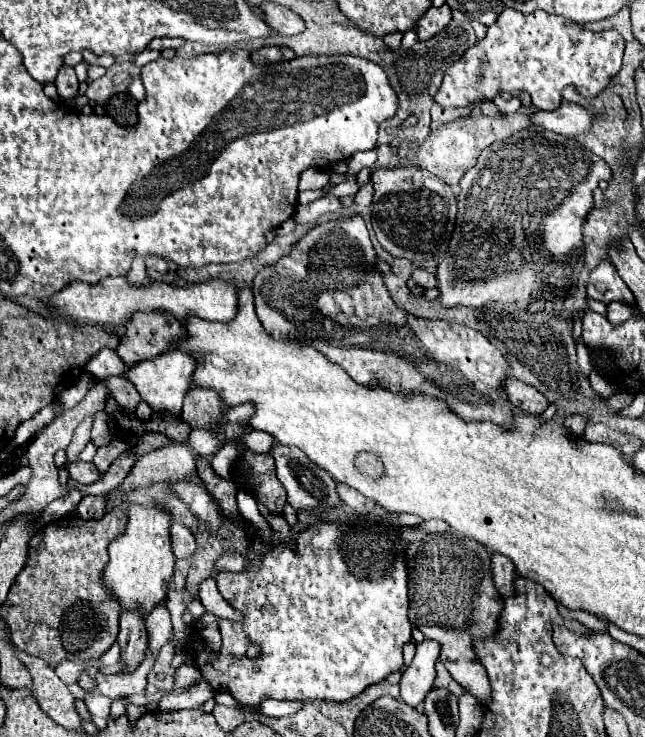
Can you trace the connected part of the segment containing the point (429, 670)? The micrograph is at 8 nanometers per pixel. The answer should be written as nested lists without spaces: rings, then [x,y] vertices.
[[[432,640],[416,644],[414,660],[400,678],[400,698],[412,708],[420,706],[420,702],[424,702],[424,694],[428,694],[428,690],[432,688],[436,676],[434,664],[438,660],[438,654],[440,646]]]

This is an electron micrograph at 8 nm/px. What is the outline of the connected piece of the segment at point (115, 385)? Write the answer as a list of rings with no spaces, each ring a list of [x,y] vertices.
[[[106,376],[104,382],[106,382],[108,390],[112,392],[112,396],[116,398],[116,402],[118,402],[120,408],[132,412],[132,408],[140,402],[140,394],[136,392],[136,388],[134,388],[132,382],[122,380],[120,376]]]

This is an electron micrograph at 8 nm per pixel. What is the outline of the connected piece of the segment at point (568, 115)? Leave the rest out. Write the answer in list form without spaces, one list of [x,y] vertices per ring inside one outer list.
[[[562,102],[562,106],[552,112],[536,110],[530,114],[532,126],[538,124],[540,128],[552,130],[562,136],[574,136],[580,134],[580,130],[588,130],[588,118],[592,118],[592,114],[588,114],[588,108],[568,102]]]

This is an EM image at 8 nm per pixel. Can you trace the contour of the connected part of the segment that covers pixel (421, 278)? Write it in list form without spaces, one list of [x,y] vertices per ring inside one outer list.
[[[414,268],[412,280],[414,280],[418,286],[422,286],[422,288],[434,288],[434,286],[436,286],[434,274],[430,274],[430,272],[424,270],[424,268]]]

